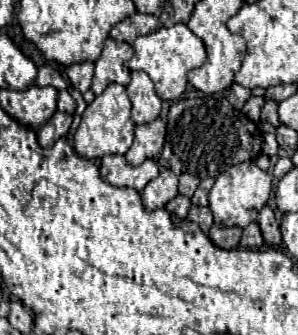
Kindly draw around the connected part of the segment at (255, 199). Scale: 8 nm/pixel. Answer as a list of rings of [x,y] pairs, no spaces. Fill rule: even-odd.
[[[254,161],[238,163],[236,167],[230,167],[228,171],[220,173],[214,181],[210,193],[208,193],[208,207],[214,215],[214,223],[224,227],[240,227],[244,229],[252,221],[258,219],[258,213],[266,205],[272,191],[272,175],[262,171]]]

